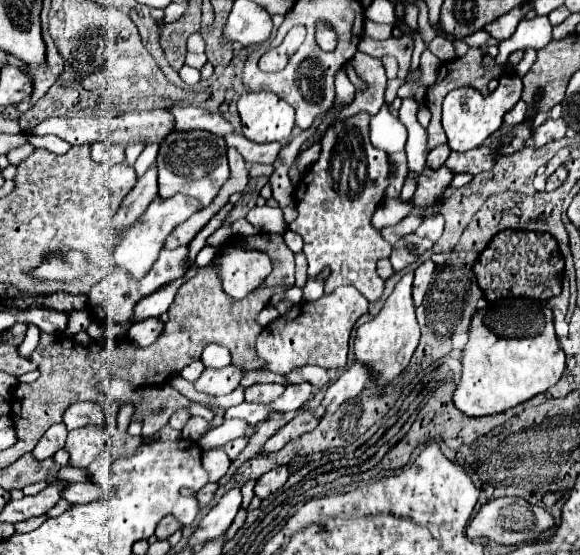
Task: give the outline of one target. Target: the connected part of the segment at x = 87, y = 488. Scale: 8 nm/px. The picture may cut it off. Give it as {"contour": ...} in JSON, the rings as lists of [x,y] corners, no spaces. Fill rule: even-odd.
{"contour":[[[86,481],[86,483],[74,483],[68,487],[68,491],[64,491],[62,495],[66,501],[74,503],[92,503],[98,499],[98,489],[94,483]]]}

